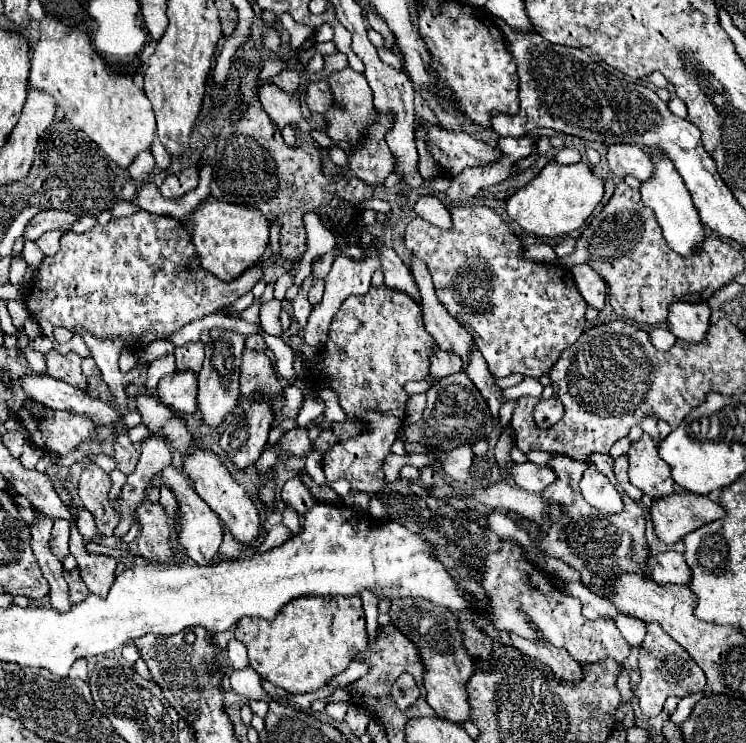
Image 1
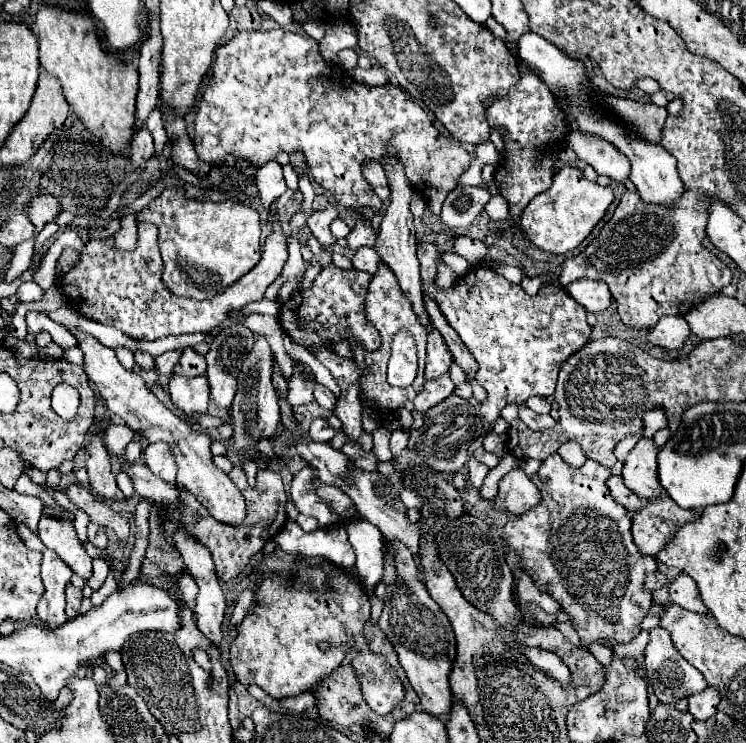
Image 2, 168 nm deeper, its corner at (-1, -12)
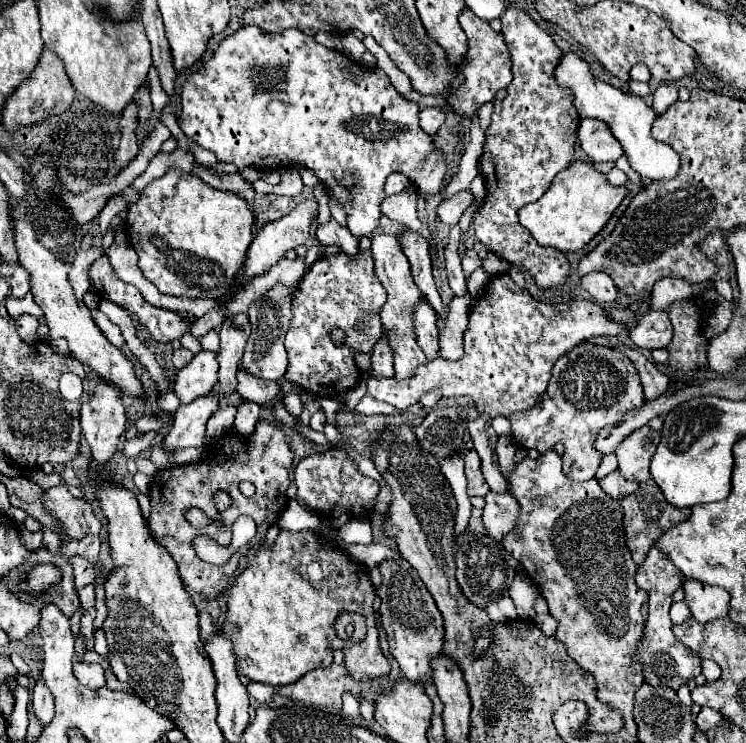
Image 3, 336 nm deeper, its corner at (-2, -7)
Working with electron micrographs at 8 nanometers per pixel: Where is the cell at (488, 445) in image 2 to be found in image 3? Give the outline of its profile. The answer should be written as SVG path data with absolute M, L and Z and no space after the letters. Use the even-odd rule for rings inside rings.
M475 409L467 411L467 427L475 445L475 451L481 457L481 467L483 467L483 475L485 481L489 483L489 487L497 493L503 493L503 489L507 487L505 477L499 473L499 465L497 465L497 453L495 453L495 445L499 435L493 431L491 427L491 417L477 413Z

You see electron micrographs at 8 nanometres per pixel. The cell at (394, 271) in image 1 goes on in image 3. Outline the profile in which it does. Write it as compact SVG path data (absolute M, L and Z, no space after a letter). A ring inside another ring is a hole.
M329 221L317 227L317 239L321 245L337 245L349 257L359 255L359 241L347 231L347 227L337 225L337 221Z

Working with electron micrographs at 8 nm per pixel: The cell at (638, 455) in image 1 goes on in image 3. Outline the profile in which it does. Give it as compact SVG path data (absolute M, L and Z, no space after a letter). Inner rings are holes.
M647 425L629 435L615 451L619 459L619 473L627 481L635 481L639 485L647 483L651 479L649 463L657 445L659 445L659 433Z

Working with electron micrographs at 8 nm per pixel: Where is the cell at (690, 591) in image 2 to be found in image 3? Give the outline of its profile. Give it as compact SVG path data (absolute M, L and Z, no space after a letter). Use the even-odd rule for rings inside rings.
M687 579L683 583L685 591L685 603L691 609L691 615L699 623L707 623L715 617L725 617L727 615L727 601L729 593L723 591L723 587L711 587L699 581Z

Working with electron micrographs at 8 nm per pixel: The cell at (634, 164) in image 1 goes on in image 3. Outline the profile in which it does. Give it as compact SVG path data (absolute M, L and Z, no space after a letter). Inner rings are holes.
M583 119L577 129L579 145L589 155L593 163L607 163L617 161L623 155L621 143L607 131L605 123L599 123L595 119Z

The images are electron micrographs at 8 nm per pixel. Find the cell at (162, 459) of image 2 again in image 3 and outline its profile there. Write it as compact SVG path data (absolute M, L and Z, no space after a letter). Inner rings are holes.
M207 395L195 399L189 405L181 405L175 413L171 431L163 437L161 445L167 453L185 449L185 447L203 447L205 441L205 423L217 411L217 397Z

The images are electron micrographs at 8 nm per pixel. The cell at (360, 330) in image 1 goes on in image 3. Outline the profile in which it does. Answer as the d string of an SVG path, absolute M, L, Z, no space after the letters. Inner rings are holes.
M375 233L373 243L371 243L371 253L375 259L375 273L381 281L381 285L387 291L387 301L381 307L381 323L385 329L385 337L393 349L393 367L395 367L395 375L393 379L397 381L405 381L411 379L415 369L419 365L423 365L427 361L427 357L423 355L423 349L417 345L415 339L415 321L413 321L413 311L417 307L417 303L421 301L419 295L419 287L415 287L415 281L411 279L411 269L409 269L409 261L405 257L405 253L401 251L401 245L397 241L397 237L393 235L385 235L385 233Z

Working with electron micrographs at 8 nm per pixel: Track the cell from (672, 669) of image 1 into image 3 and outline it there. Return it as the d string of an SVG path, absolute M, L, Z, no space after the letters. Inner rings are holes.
M651 547L647 553L647 559L643 565L639 565L635 582L643 591L649 595L649 617L645 623L645 635L643 643L639 645L639 661L643 663L643 675L645 681L655 687L671 687L679 689L689 679L695 679L701 673L701 659L693 655L683 643L679 643L671 631L671 618L669 607L671 607L671 595L673 591L685 581L683 573L659 551L659 547Z

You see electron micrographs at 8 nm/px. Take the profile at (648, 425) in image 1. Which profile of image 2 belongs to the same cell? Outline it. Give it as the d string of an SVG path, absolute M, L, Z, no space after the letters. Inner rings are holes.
M654 408L650 412L646 412L644 416L644 434L642 436L652 436L656 430L662 430L668 426L666 414L662 412L662 408Z

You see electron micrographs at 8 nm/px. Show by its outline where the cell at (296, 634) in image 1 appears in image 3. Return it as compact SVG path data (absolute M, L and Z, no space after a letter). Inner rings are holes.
M281 531L273 545L263 545L249 567L235 579L229 589L227 617L221 627L223 635L233 643L237 655L237 671L251 681L283 687L299 681L307 671L329 667L333 651L345 649L345 641L337 637L335 621L341 613L359 613L367 623L375 623L373 599L375 589L369 581L369 569L349 559L343 549L319 533L289 533Z

